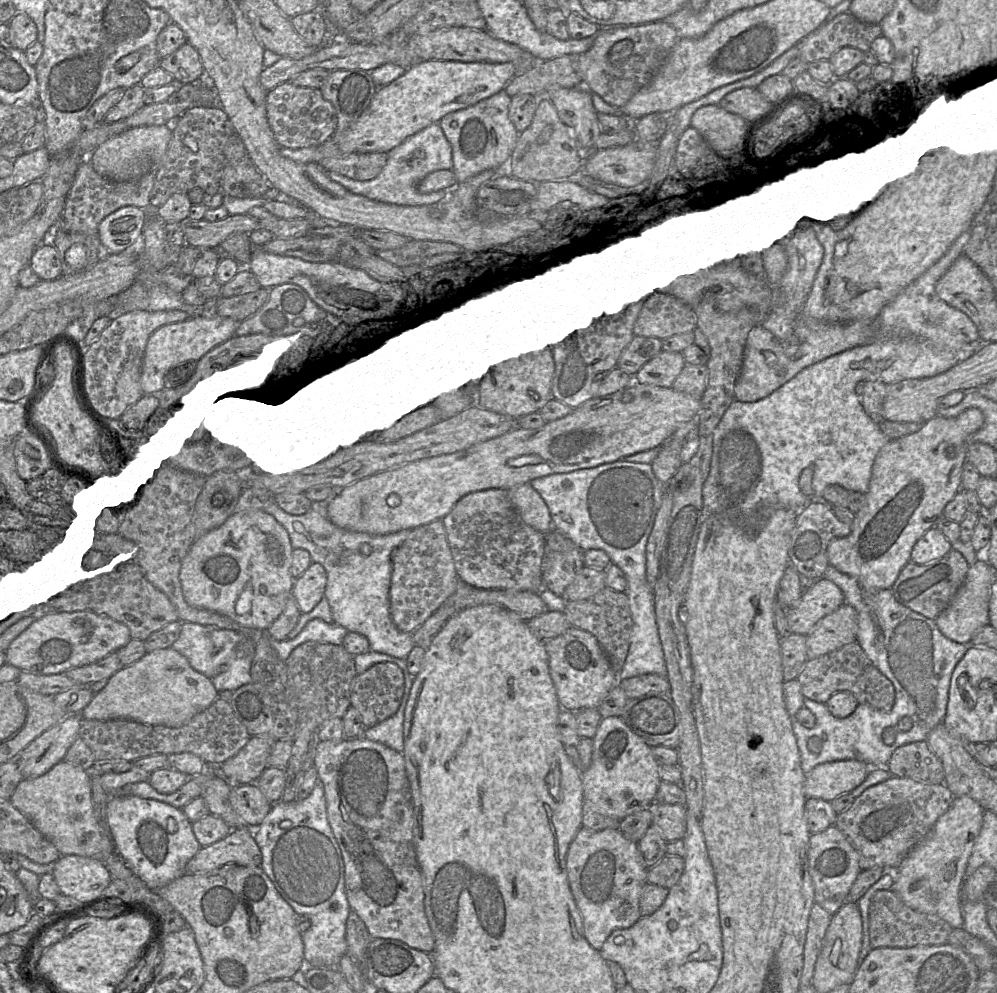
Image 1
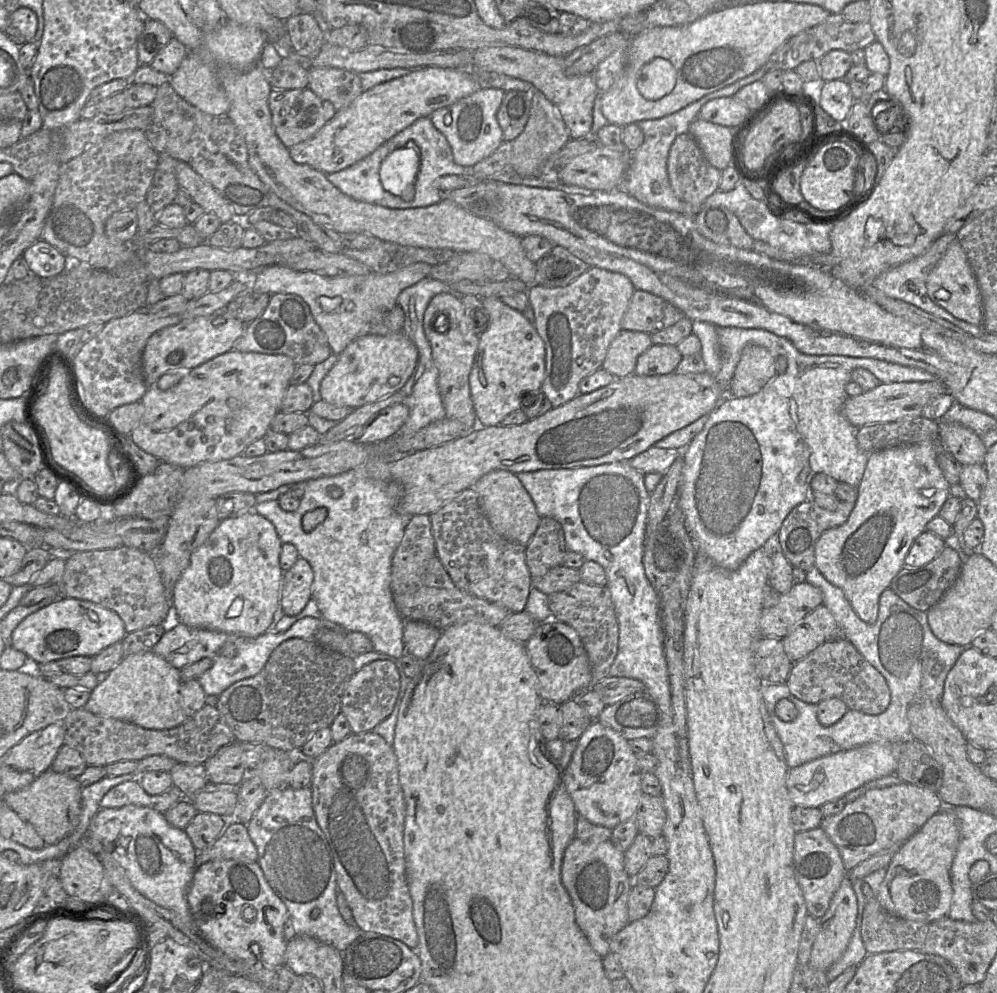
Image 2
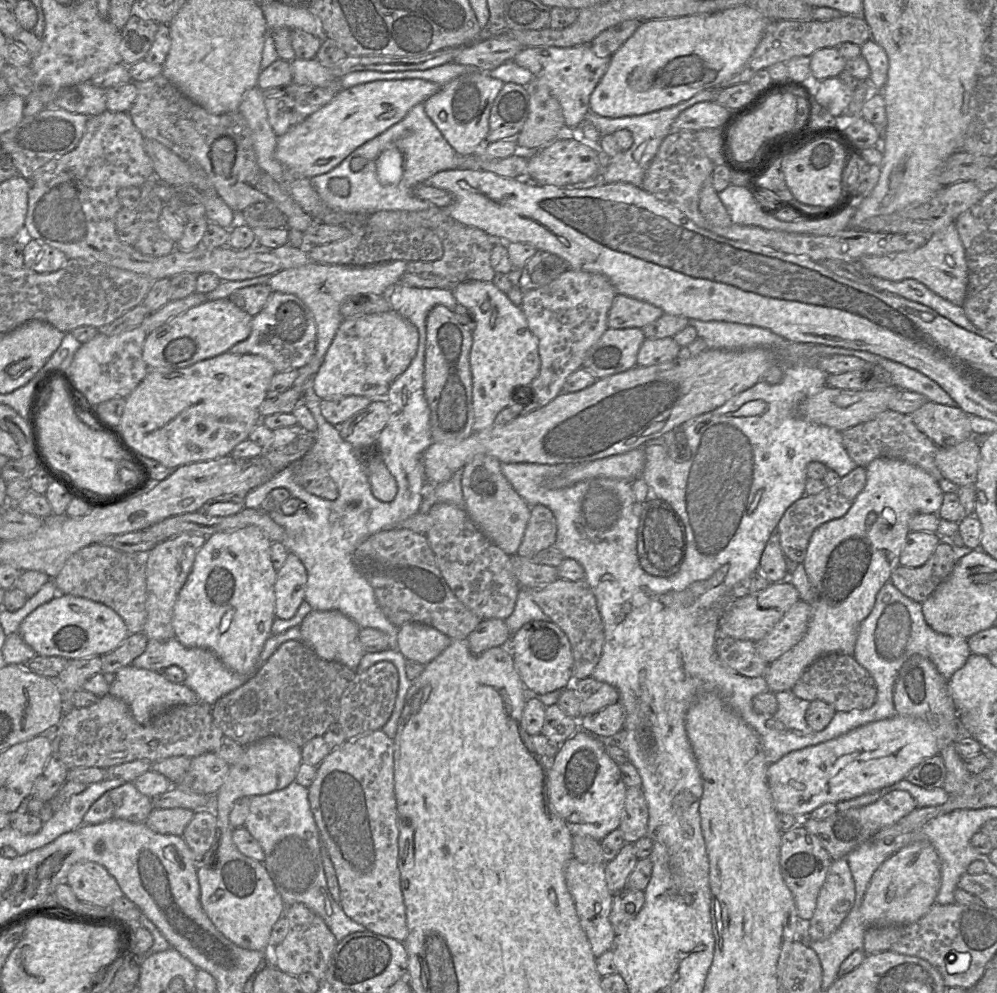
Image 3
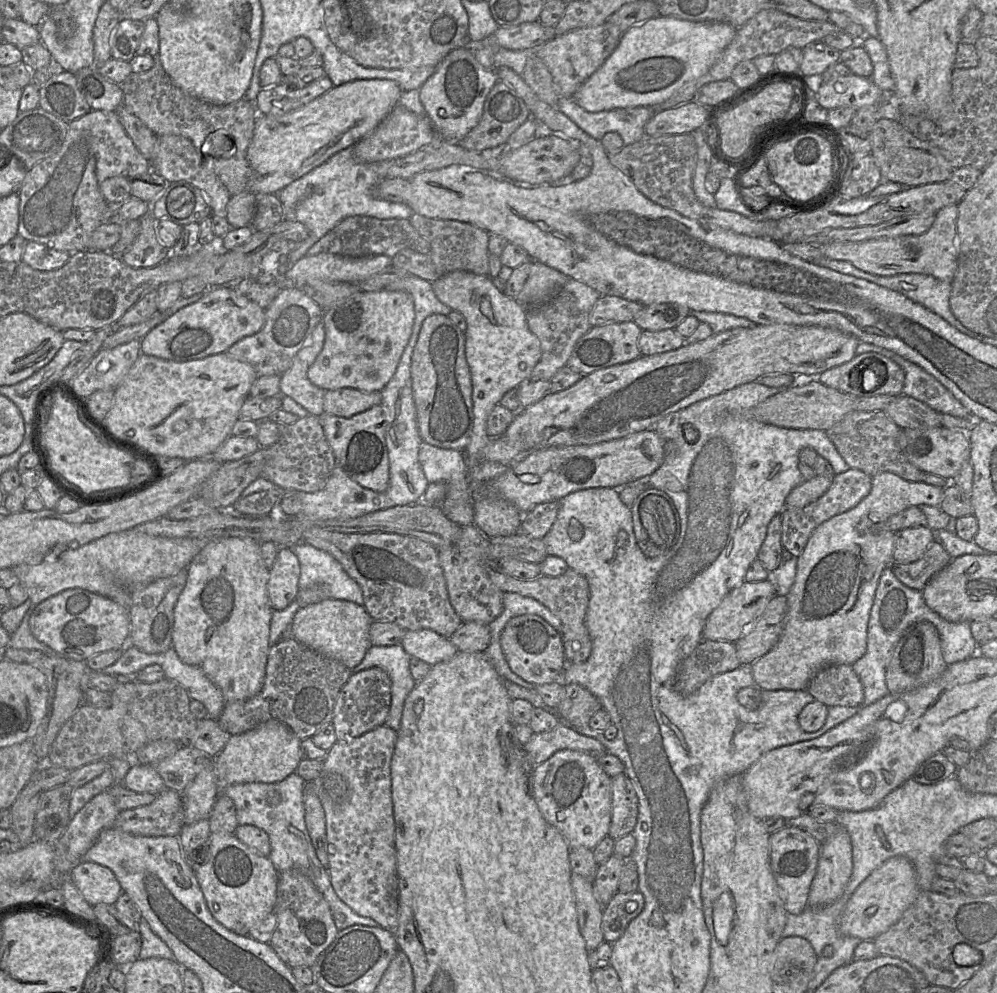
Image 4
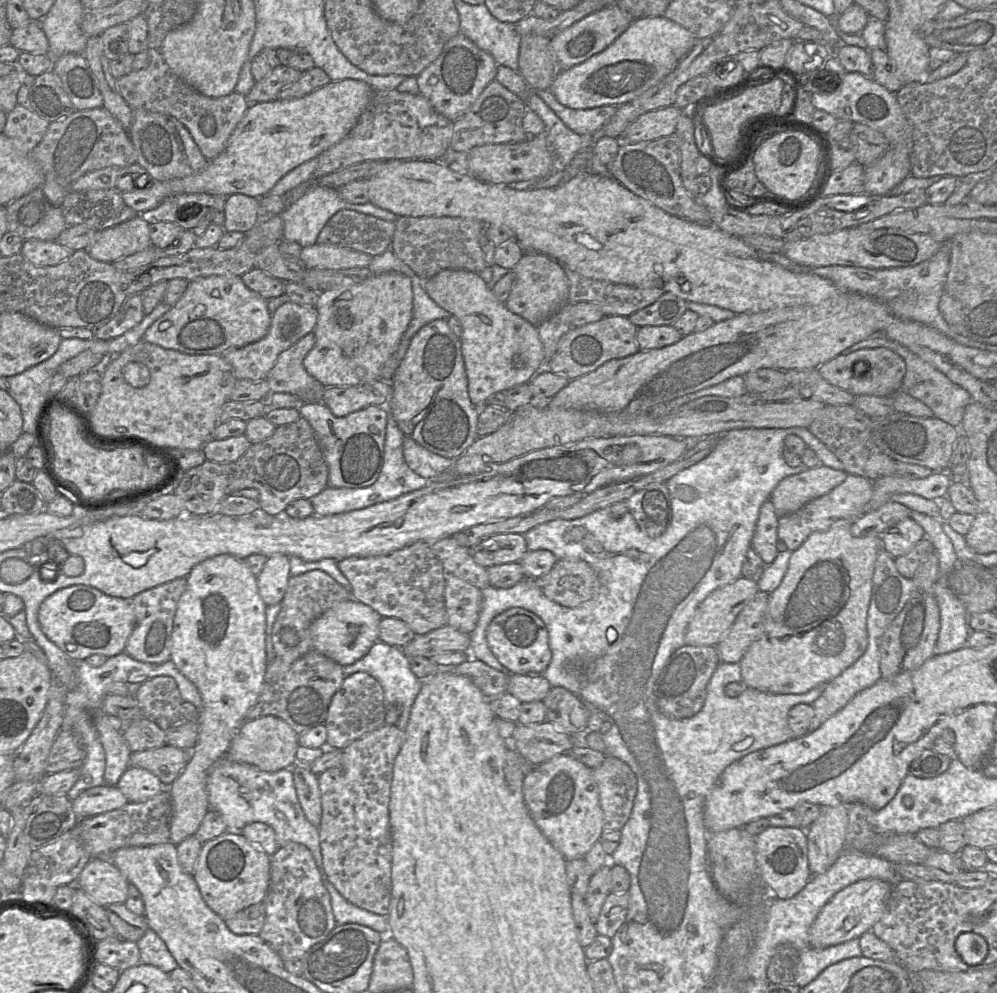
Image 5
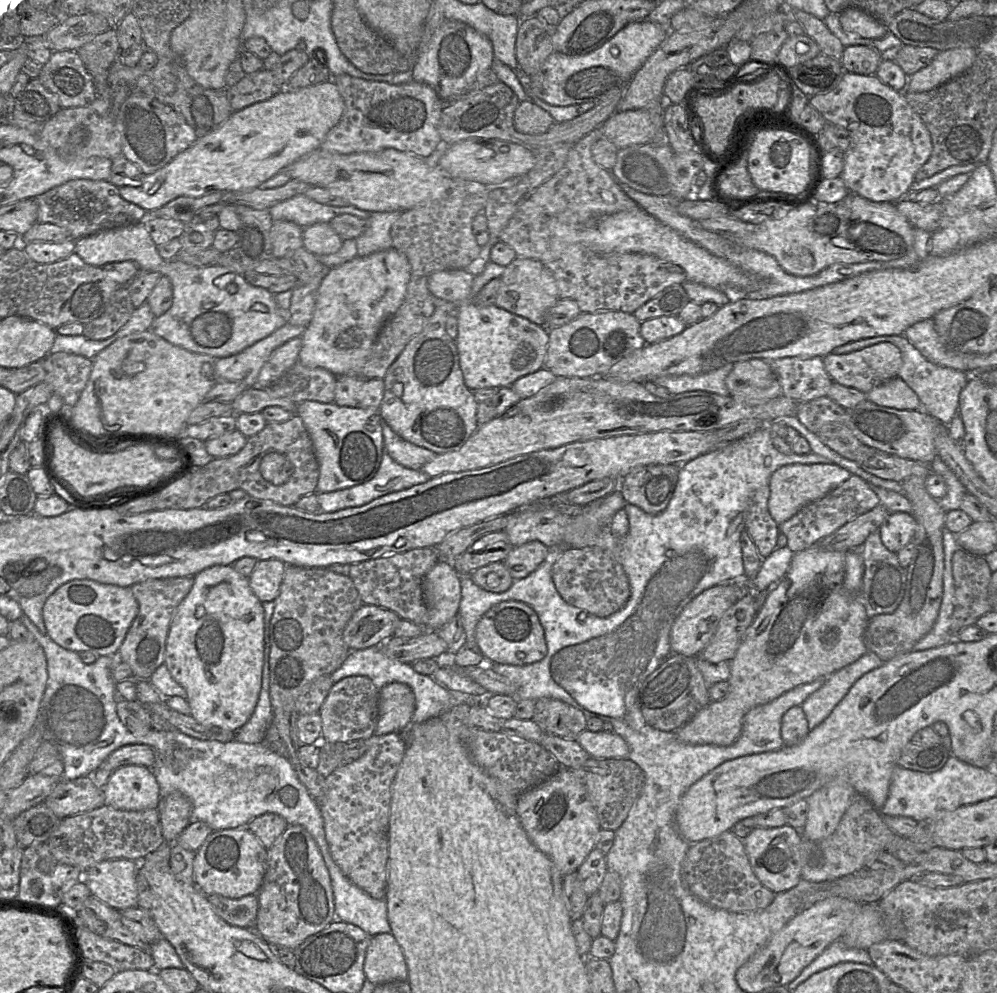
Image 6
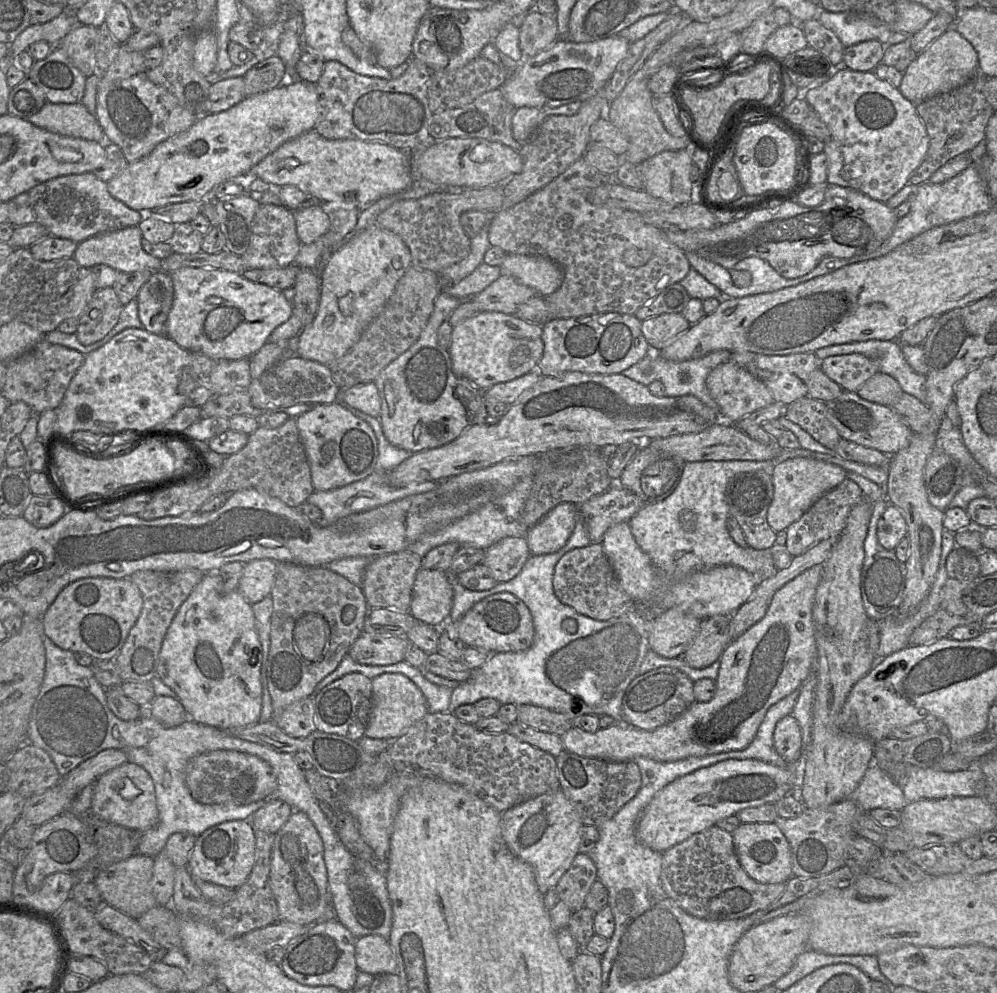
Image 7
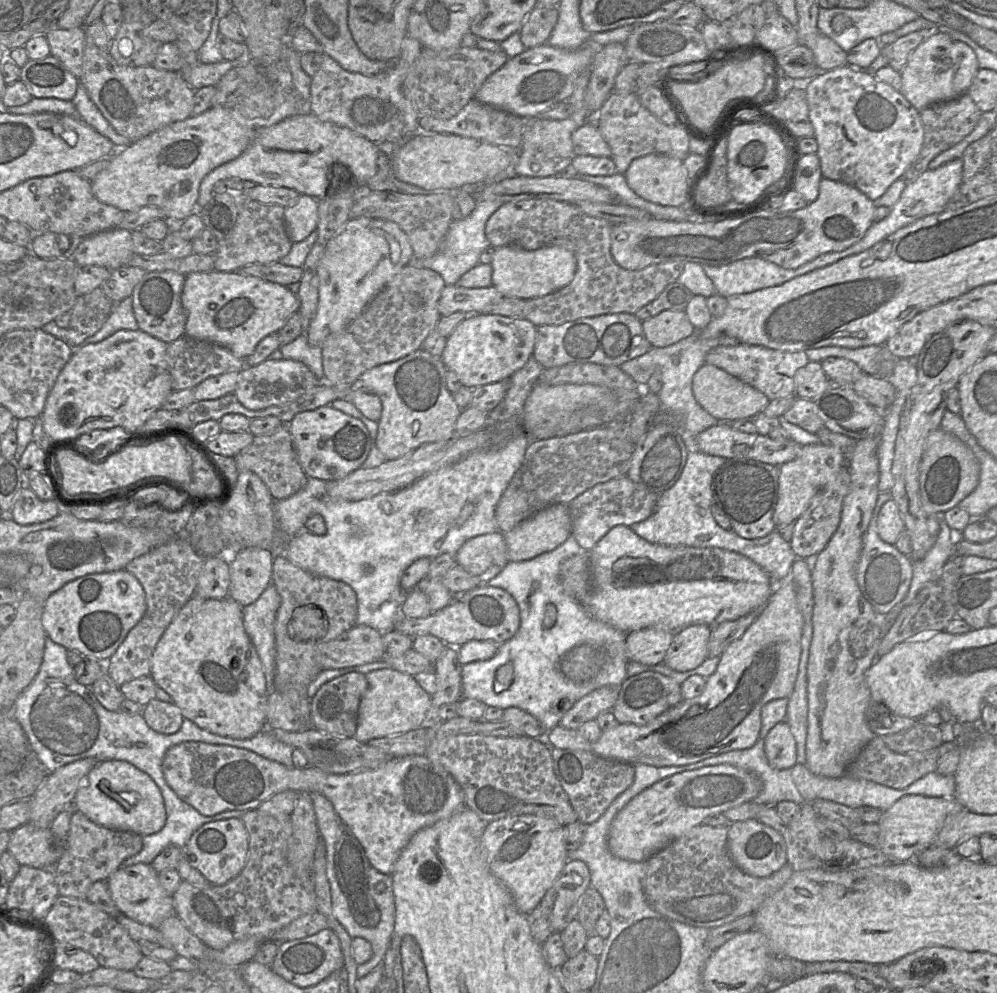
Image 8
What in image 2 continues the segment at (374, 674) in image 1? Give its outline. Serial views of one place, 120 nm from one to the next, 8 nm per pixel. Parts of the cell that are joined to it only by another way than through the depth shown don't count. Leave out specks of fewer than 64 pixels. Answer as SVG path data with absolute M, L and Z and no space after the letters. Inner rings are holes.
M376 660L356 671L349 680L341 700L341 712L347 718L352 733L372 731L393 711L400 691L400 674L395 664L389 660Z

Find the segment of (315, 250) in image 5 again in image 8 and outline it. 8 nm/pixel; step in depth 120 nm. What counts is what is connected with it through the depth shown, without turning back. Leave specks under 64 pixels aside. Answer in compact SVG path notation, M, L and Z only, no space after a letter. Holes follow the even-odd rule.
M300 195L297 202L285 208L286 232L292 243L306 239L318 224L318 201L308 195Z

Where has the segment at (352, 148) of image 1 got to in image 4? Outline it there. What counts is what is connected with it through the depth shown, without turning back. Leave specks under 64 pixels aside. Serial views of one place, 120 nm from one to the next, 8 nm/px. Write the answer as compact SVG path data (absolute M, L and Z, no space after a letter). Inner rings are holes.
M353 80L333 86L308 104L286 114L258 114L247 150L252 169L250 191L276 194L335 153L353 146L377 127L399 103L401 94L402 90L392 80Z

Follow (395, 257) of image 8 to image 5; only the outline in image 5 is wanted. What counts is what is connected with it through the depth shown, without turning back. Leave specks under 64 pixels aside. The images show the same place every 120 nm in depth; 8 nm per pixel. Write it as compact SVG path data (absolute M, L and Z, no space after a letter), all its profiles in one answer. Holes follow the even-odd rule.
M386 272L347 287L318 293L316 301L317 323L313 330L315 344L305 356L306 371L325 388L356 386L380 380L382 366L395 352L412 319L413 291L411 279L399 272Z

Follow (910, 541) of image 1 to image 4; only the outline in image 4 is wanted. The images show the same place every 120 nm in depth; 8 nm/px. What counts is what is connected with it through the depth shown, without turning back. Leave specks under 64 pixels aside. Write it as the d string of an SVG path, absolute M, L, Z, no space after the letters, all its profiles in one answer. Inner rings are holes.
M881 472L872 477L872 487L870 493L865 498L863 498L855 507L823 522L812 532L803 552L797 558L797 570L795 580L786 595L787 614L784 620L782 634L776 645L768 653L766 653L764 656L762 656L750 665L750 669L752 671L753 678L755 681L755 686L760 688L761 690L770 691L807 690L810 681L820 670L831 665L852 665L865 654L867 649L867 630L870 611L874 602L875 592L879 583L879 579L883 570L886 567L891 566L892 562L894 562L893 553L895 548L895 534L889 529L887 521L891 516L912 506L940 506L941 502L943 501L943 494L943 488L930 485L925 482L907 481L891 472Z

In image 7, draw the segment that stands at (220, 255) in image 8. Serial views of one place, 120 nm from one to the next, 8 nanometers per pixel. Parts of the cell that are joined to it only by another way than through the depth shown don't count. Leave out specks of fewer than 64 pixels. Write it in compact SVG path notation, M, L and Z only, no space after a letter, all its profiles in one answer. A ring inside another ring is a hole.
M264 204L255 214L251 243L241 258L249 270L284 268L294 263L300 247L293 211L282 205Z

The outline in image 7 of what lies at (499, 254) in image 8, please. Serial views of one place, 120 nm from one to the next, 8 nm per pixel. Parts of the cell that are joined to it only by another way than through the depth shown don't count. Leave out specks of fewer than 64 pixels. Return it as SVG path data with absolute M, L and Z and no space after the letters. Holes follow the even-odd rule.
M507 254L500 267L502 274L533 288L541 297L557 291L564 279L563 268L543 256Z

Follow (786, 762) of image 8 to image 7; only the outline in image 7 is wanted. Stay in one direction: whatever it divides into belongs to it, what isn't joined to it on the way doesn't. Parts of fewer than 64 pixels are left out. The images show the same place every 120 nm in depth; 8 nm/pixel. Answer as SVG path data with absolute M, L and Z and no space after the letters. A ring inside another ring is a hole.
M792 714L783 717L777 723L774 731L774 746L787 763L796 762L802 756L802 731L798 721Z

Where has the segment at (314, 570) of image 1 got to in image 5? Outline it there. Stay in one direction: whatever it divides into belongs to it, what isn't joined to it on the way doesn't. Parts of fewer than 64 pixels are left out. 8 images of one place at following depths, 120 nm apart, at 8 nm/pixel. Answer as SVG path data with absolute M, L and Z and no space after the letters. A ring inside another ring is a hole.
M275 554L268 557L263 569L256 576L259 594L267 606L282 601L290 576L289 556Z

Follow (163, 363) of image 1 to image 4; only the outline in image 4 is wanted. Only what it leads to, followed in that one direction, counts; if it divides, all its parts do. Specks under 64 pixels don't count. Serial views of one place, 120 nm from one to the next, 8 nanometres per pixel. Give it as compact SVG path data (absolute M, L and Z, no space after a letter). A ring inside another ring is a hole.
M227 286L208 287L202 298L166 318L141 339L141 353L173 361L189 361L226 352L234 343L258 332L265 322L265 310L257 303Z

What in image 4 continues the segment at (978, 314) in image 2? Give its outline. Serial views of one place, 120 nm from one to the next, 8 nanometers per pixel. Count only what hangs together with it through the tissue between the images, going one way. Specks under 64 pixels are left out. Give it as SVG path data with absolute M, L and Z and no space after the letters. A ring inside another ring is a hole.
M957 205L940 209L929 230L920 235L904 235L890 238L871 239L860 242L829 242L820 247L825 258L847 261L858 269L878 275L893 276L903 273L931 275L952 283L958 264Z

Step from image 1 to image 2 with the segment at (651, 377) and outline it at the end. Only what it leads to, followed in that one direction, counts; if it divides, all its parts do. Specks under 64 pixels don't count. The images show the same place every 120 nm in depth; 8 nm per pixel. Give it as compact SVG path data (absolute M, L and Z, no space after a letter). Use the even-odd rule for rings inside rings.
M652 345L636 362L634 373L639 376L655 376L673 373L682 359L674 345Z

